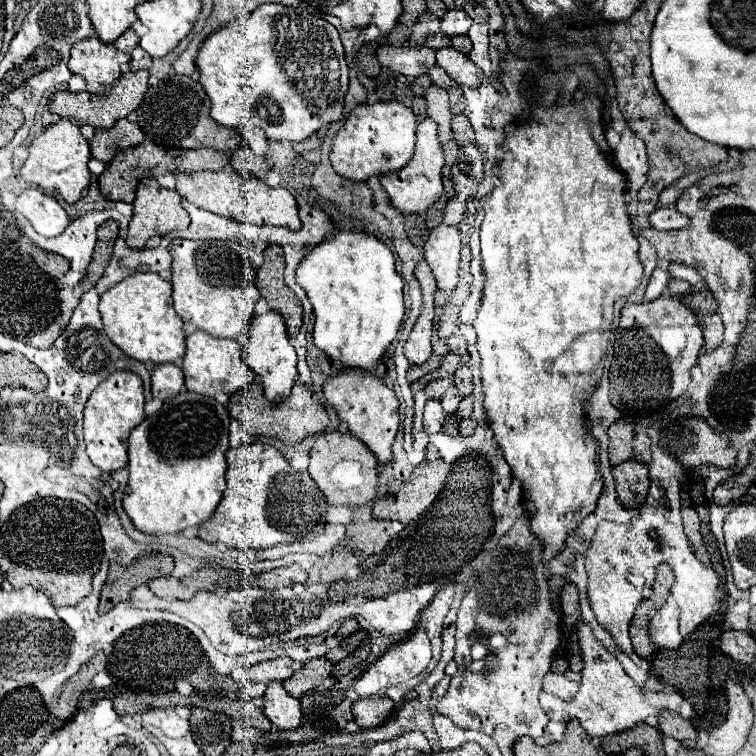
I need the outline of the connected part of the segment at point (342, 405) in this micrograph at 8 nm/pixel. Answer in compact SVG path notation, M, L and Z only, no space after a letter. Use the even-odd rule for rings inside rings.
M344 369L324 385L326 401L336 409L340 421L348 425L350 435L360 439L378 459L378 465L386 465L392 459L392 443L400 425L398 397L378 377L360 373L358 369Z

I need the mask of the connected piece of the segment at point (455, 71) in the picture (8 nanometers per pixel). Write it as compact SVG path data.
M454 47L438 49L436 63L462 87L478 87L484 79L484 73L466 55L456 51Z

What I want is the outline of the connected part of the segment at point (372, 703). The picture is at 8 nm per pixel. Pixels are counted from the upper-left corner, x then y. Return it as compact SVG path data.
M366 697L358 699L352 707L354 721L360 729L372 729L386 723L394 713L394 703L388 697Z

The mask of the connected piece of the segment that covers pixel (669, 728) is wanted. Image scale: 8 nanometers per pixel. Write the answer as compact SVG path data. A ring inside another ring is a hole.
M664 711L660 715L660 731L666 737L674 737L684 743L688 749L696 749L696 729L688 719L674 715L672 711Z

